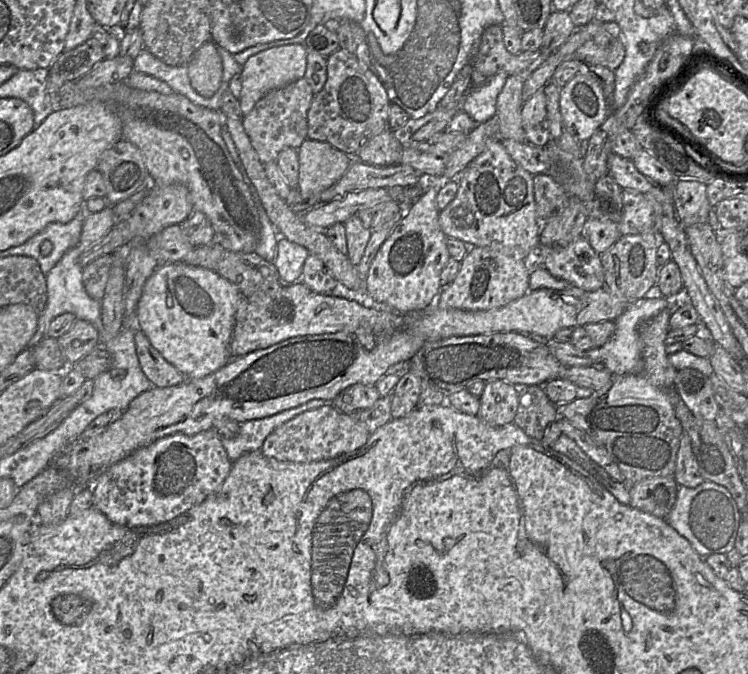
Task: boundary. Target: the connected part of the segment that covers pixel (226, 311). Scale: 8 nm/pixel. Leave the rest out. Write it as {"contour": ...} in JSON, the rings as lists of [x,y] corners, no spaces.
{"contour":[[[173,262],[159,265],[153,274],[147,279],[144,284],[142,295],[138,301],[136,308],[137,329],[141,330],[149,339],[152,346],[159,351],[159,353],[177,370],[179,370],[186,379],[198,379],[203,378],[209,374],[212,374],[225,366],[231,359],[230,342],[232,338],[232,332],[236,321],[236,314],[239,305],[244,297],[241,295],[238,288],[223,278],[219,274],[202,267],[190,266],[181,262]]]}

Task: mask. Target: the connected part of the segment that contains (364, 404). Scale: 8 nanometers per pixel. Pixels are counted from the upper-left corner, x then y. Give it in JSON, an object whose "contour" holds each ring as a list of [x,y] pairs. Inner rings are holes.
{"contour":[[[357,383],[341,391],[331,404],[338,411],[349,415],[370,408],[380,397],[374,385]]]}

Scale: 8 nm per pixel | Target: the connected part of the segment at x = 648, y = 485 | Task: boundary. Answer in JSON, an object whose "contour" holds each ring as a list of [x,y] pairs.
{"contour":[[[674,476],[643,479],[629,486],[629,506],[665,520],[675,504],[678,487]]]}

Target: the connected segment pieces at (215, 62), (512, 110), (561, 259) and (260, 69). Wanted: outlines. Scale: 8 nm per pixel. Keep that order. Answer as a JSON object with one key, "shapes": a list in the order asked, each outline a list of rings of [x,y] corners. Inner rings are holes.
{"shapes":[[[[214,42],[203,44],[187,65],[192,88],[200,96],[211,98],[219,89],[223,76],[222,59]]],[[[508,75],[505,85],[496,101],[497,115],[499,117],[498,137],[526,142],[525,132],[522,127],[522,99],[524,79],[515,75]]],[[[581,235],[566,247],[538,246],[534,252],[537,265],[544,266],[551,275],[585,291],[605,287],[601,255],[595,252]]],[[[286,45],[260,52],[243,65],[241,71],[242,92],[240,107],[242,116],[251,112],[255,104],[267,93],[304,78],[307,65],[305,45]]]]}

